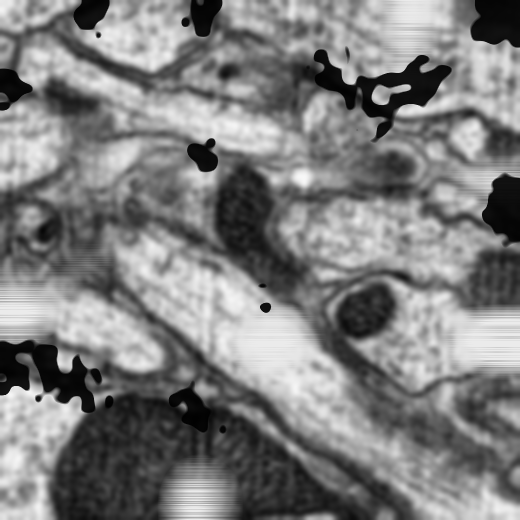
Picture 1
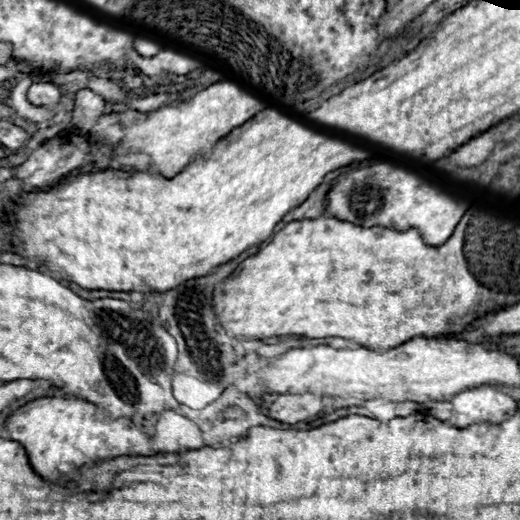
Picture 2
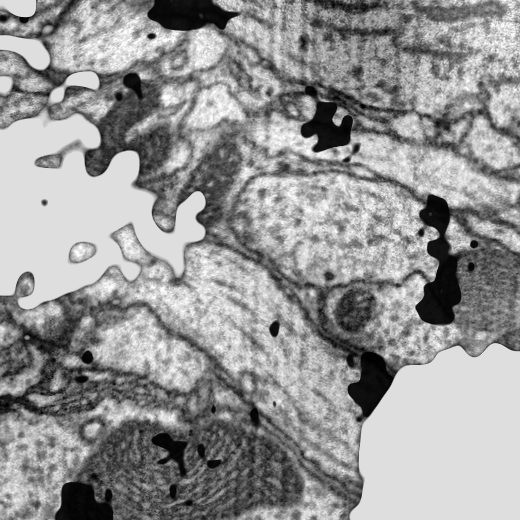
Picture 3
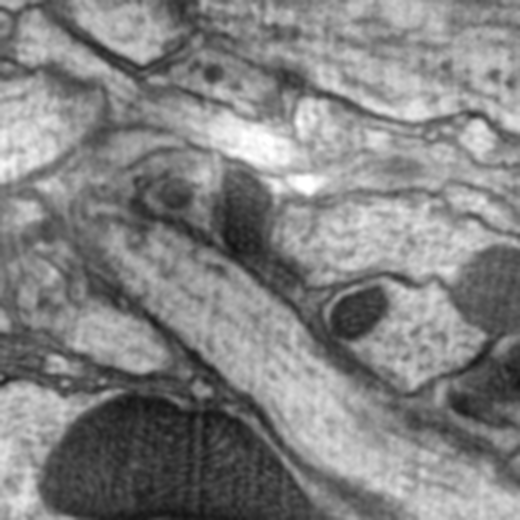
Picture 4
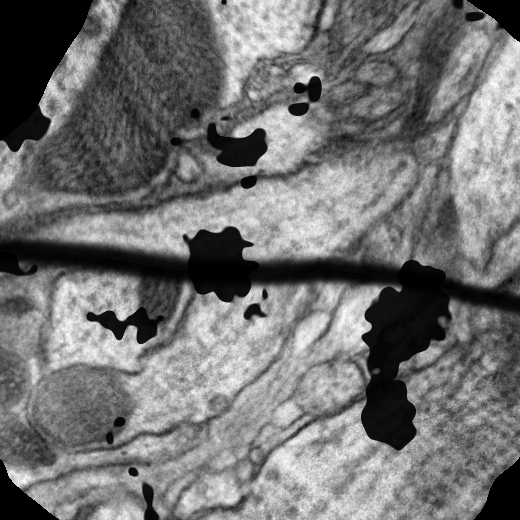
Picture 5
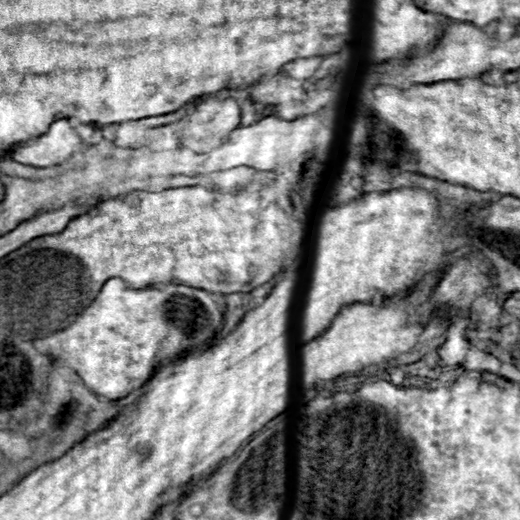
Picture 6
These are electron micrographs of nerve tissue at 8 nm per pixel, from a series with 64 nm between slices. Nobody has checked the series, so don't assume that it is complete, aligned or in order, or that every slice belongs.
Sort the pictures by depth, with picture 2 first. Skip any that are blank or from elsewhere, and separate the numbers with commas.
2, 3, 6, 5, 4, 1

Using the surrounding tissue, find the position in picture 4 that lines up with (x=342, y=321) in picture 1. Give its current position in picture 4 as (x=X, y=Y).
(x=336, y=323)

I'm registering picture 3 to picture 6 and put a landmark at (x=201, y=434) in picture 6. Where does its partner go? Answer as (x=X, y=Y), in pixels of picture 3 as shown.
(x=338, y=435)

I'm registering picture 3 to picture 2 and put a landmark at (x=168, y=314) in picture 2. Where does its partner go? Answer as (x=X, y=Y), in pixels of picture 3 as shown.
(x=172, y=193)

